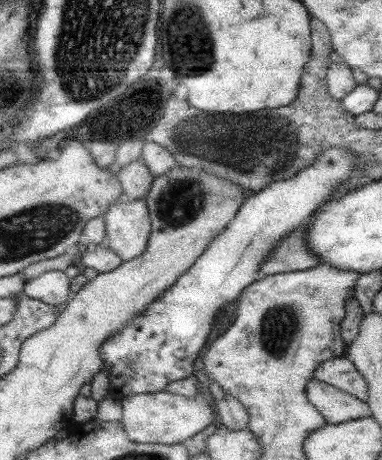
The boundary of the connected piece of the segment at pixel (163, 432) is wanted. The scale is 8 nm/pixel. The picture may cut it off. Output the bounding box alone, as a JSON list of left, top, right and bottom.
[120,370,216,444]

